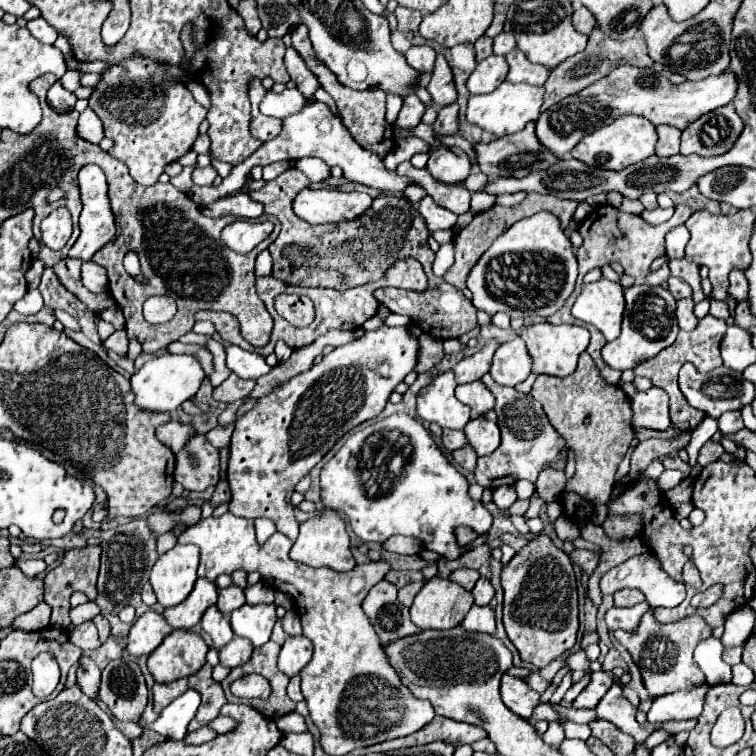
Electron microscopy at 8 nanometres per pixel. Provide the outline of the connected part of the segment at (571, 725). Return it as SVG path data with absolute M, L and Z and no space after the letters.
M564 721L565 737L567 739L581 739L586 741L591 736L591 729L588 724L578 724L571 721Z

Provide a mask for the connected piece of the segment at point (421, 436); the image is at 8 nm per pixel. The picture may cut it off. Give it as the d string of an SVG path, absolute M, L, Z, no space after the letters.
M395 413L375 425L353 433L345 445L321 469L321 499L327 509L339 509L347 515L353 533L361 541L387 541L391 535L409 535L419 539L425 549L431 549L447 559L457 559L461 547L455 539L455 529L461 525L471 527L483 535L491 527L491 513L467 495L467 479L445 459L435 445L431 433L413 417Z

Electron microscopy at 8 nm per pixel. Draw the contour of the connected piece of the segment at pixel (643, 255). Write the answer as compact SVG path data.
M601 205L597 209L593 209L583 225L579 227L579 233L583 237L583 245L577 249L577 261L579 261L579 277L577 277L577 285L575 285L575 291L571 293L571 297L565 301L563 309L559 309L555 315L551 315L547 321L553 323L553 325L561 325L561 323L571 323L571 325L581 325L581 321L577 321L573 315L571 315L571 305L575 303L577 295L581 293L581 285L583 285L583 277L585 273L589 273L591 269L595 267L603 267L603 265L611 265L613 261L617 261L619 265L623 265L625 273L635 277L637 281L643 281L649 273L649 267L651 263L657 259L657 257L663 257L665 255L665 235L667 231L671 231L675 225L683 225L687 221L687 217L691 215L693 211L685 205L679 205L675 207L675 215L661 223L661 225L649 225L641 215L633 215L633 213L623 213L611 205Z

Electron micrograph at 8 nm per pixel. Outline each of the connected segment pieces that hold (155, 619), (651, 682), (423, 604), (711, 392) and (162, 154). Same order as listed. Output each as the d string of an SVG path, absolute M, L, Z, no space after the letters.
M149 611L145 615L141 615L133 627L129 629L127 635L127 645L125 651L133 657L141 657L141 655L149 655L153 653L161 641L165 639L165 635L169 635L173 629L171 625L165 621L163 615Z
M651 611L643 615L637 633L625 633L621 629L615 631L615 639L631 653L635 665L639 667L649 697L678 690L689 691L691 685L705 679L705 675L693 659L693 651L707 637L711 637L711 629L699 617L687 617L677 623L657 623Z
M433 577L415 595L411 605L411 621L419 629L453 629L473 605L473 595L461 585Z
M685 363L681 367L681 375L679 375L679 389L685 395L685 399L689 401L689 405L705 411L711 417L721 417L721 413L725 413L725 411L741 409L743 405L751 403L755 397L755 385L751 381L747 381L739 371L725 369L723 365L713 369L711 373L697 373L697 369L693 369L693 365Z
M127 59L113 63L109 71L103 73L103 81L95 87L89 105L103 121L105 137L113 139L113 147L109 149L109 153L121 159L129 167L131 177L141 185L155 185L165 167L183 157L193 147L199 135L199 123L207 115L207 110L193 99L185 83L167 77L163 69L159 69L159 65L151 59Z

